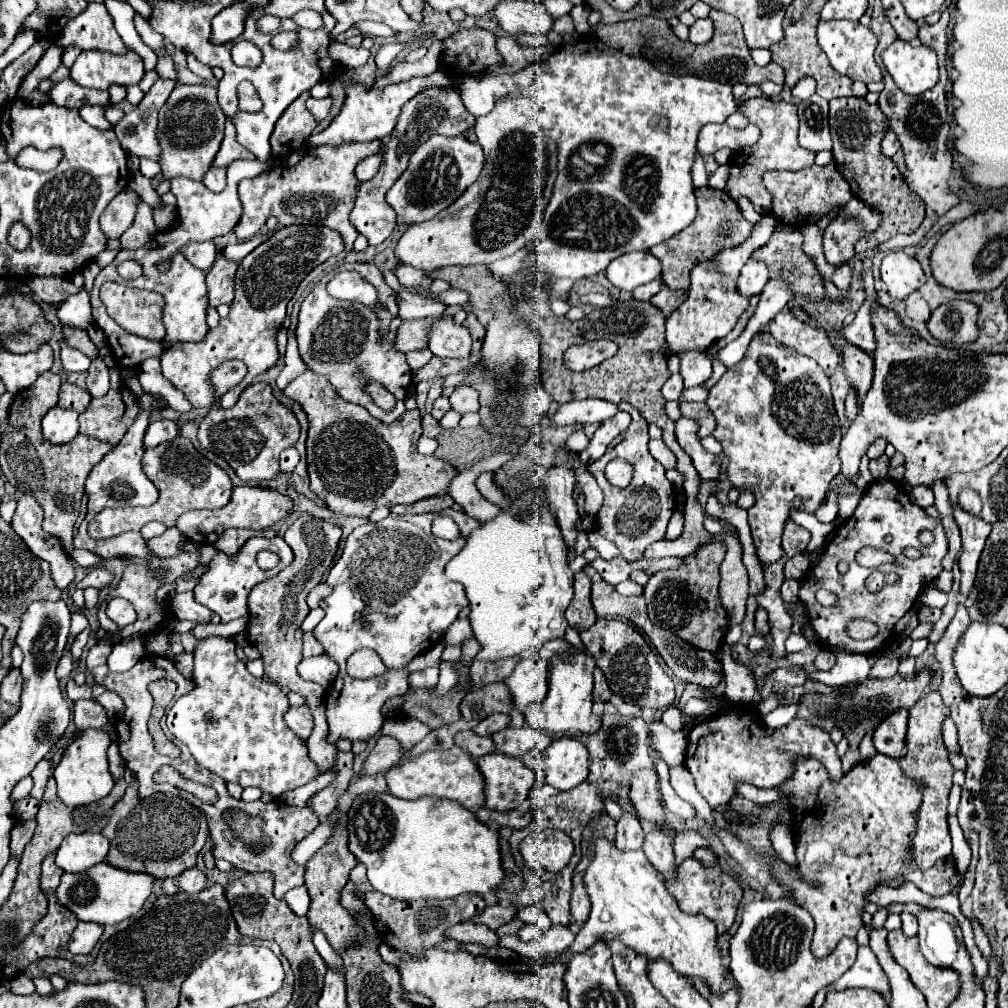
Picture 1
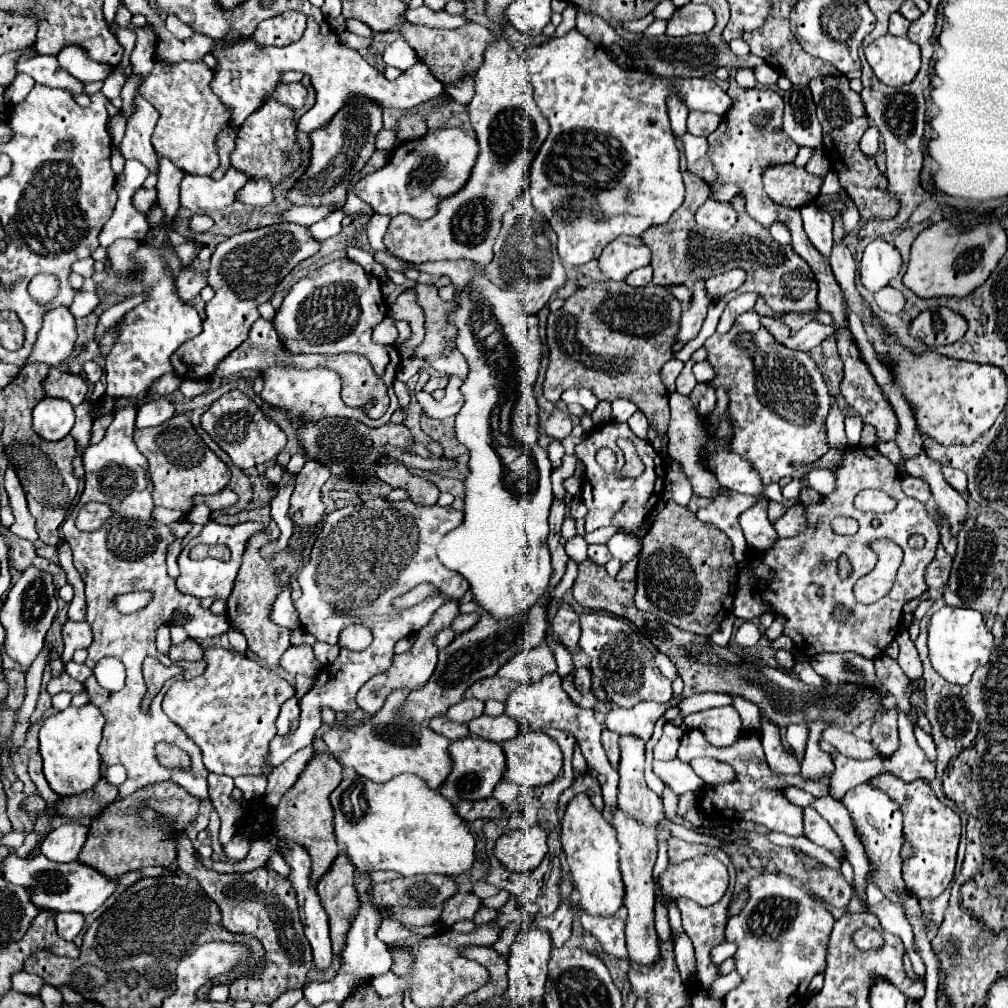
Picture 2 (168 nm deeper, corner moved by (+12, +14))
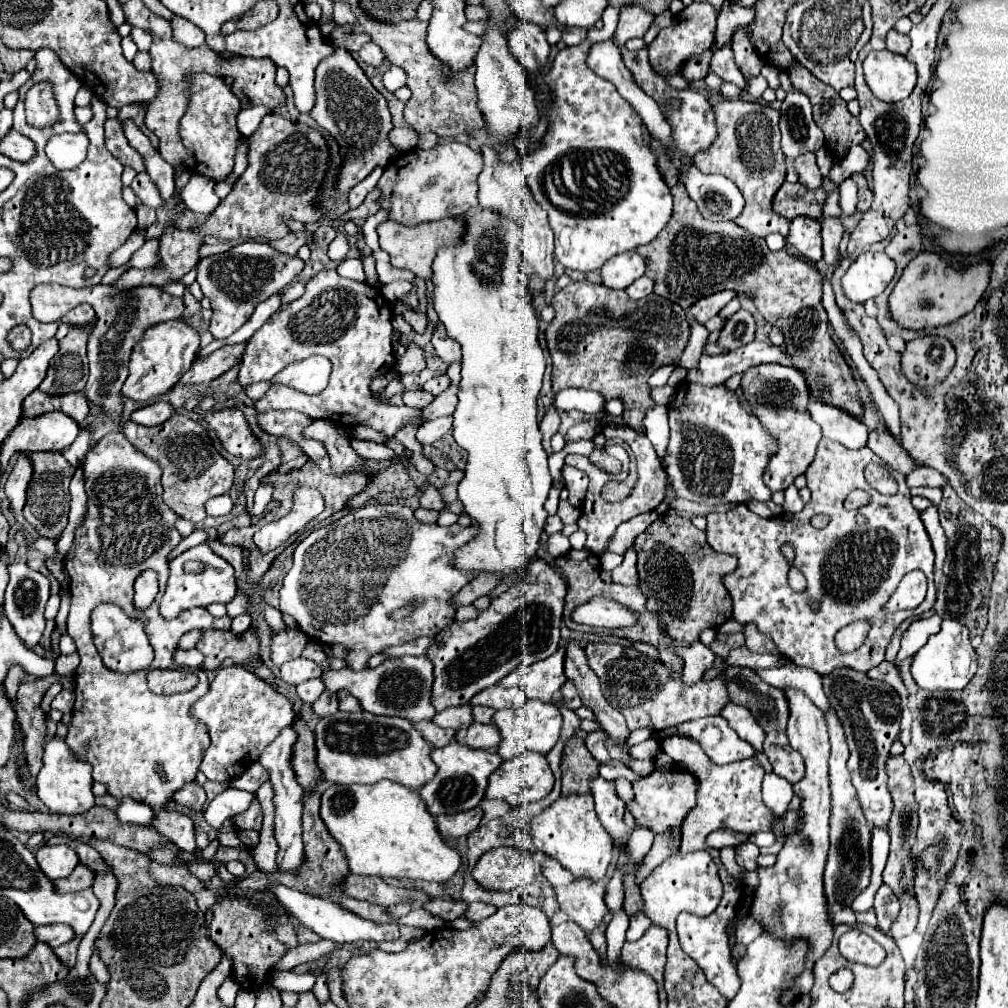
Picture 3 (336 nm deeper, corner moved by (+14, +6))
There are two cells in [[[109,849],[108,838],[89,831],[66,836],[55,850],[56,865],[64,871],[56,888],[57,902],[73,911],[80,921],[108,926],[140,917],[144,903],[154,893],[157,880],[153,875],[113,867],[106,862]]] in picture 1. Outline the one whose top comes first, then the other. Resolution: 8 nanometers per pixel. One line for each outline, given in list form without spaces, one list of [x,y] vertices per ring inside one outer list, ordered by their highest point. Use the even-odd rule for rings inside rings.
[[[72,833],[62,840],[55,850],[55,862],[65,873],[80,874],[104,862],[110,849],[108,838],[102,833]]]
[[[106,860],[80,874],[65,873],[56,888],[57,902],[73,911],[80,921],[94,922],[103,926],[115,925],[127,919],[140,917],[144,903],[154,893],[156,878],[148,873],[125,871],[113,867]]]

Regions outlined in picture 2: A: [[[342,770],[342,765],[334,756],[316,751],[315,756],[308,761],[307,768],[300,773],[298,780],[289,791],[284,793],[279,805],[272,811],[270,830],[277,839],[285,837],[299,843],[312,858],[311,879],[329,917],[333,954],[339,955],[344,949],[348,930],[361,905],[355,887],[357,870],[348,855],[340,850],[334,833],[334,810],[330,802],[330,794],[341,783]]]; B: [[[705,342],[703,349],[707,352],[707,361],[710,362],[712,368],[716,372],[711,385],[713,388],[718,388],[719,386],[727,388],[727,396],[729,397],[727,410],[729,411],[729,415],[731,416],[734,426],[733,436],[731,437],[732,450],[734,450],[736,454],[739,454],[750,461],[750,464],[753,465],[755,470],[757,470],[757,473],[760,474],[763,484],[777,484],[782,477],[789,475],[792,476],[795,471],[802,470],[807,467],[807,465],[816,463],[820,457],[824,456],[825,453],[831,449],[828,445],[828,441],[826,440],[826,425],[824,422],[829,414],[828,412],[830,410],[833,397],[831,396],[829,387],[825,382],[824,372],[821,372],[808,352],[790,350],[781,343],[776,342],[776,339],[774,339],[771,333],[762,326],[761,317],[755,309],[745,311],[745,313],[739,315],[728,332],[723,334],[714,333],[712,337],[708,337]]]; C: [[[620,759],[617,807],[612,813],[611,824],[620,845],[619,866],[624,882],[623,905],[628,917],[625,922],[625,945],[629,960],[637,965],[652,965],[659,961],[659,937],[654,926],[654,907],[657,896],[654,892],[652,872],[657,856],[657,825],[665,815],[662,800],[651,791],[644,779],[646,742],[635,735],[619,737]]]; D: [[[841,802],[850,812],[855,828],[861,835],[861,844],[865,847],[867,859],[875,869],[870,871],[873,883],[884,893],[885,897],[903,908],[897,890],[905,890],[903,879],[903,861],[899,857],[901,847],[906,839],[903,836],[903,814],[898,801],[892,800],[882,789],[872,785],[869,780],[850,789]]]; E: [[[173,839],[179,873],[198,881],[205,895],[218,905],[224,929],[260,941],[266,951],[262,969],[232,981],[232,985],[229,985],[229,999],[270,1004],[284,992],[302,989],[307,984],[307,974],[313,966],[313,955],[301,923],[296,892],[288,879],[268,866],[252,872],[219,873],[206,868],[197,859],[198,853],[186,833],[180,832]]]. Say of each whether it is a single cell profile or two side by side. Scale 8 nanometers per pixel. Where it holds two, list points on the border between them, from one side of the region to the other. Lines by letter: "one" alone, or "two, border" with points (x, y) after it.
A: two, border (341, 850), (317, 880), (316, 884)
B: one
C: two, border (617, 806), (645, 825), (656, 828)
D: one
E: one

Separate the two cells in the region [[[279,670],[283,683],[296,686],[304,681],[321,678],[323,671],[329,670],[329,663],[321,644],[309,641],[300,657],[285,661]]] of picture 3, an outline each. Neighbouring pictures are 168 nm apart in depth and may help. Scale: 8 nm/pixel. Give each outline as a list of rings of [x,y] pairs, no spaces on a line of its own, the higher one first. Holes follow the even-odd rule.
[[[306,642],[306,646],[304,647],[304,650],[301,653],[301,656],[303,658],[308,658],[311,661],[315,661],[316,664],[319,665],[325,670],[329,670],[329,663],[327,662],[327,655],[322,650],[321,644],[318,644],[317,642]]]
[[[302,656],[285,661],[279,670],[282,682],[294,686],[304,681],[321,678],[323,673],[323,669],[315,661]]]

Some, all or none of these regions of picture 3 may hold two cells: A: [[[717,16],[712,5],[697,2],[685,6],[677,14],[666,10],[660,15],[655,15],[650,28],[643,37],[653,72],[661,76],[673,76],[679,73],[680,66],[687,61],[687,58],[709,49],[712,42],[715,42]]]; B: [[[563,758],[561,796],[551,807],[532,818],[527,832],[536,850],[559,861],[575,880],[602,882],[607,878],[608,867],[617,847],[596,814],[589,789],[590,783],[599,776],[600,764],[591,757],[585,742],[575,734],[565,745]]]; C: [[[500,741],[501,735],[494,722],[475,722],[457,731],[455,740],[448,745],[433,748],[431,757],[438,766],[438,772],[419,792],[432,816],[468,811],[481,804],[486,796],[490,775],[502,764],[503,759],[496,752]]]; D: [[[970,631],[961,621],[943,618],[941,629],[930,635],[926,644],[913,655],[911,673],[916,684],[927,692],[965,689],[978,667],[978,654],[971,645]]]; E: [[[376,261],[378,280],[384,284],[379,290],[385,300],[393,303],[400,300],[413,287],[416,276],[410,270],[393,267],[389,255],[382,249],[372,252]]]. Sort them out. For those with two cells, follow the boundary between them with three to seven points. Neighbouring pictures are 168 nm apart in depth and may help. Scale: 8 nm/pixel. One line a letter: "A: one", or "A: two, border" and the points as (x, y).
A: two, border (673, 14), (671, 22), (647, 46)
B: two, border (590, 794), (571, 792), (561, 796)
C: two, border (454, 740), (473, 748), (493, 749), (495, 751)
D: one
E: two, border (384, 284), (399, 279), (408, 280), (412, 284)

